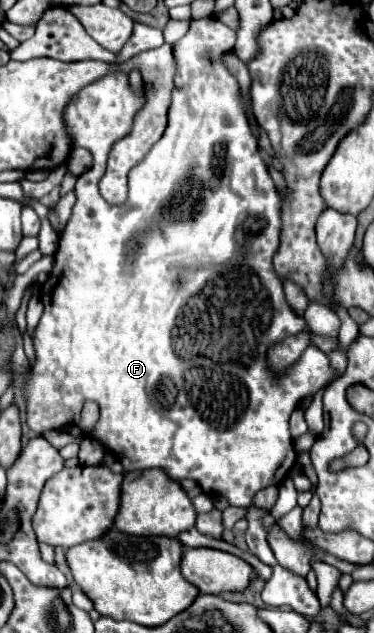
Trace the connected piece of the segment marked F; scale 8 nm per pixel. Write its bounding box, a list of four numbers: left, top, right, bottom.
[24,17,336,617]

